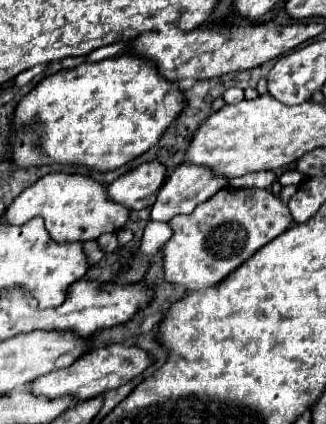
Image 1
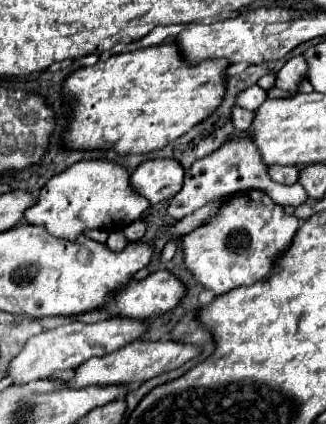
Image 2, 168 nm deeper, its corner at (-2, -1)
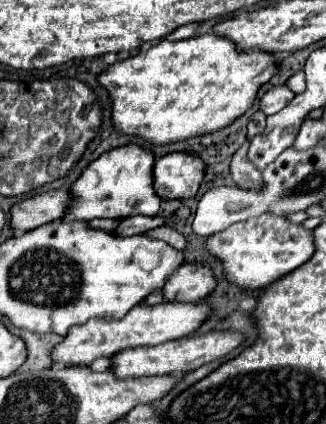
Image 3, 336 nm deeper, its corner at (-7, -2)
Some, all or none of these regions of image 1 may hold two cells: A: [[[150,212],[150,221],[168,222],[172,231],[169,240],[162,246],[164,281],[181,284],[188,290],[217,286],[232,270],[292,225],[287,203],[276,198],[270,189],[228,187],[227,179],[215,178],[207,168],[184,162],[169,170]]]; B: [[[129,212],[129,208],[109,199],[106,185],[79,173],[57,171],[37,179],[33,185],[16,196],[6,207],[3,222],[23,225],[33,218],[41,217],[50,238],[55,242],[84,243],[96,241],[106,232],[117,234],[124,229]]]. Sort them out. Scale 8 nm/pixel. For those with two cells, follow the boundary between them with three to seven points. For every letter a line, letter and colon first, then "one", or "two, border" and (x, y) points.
A: two, border (227, 187), (221, 187), (190, 212), (177, 214), (169, 222)
B: one

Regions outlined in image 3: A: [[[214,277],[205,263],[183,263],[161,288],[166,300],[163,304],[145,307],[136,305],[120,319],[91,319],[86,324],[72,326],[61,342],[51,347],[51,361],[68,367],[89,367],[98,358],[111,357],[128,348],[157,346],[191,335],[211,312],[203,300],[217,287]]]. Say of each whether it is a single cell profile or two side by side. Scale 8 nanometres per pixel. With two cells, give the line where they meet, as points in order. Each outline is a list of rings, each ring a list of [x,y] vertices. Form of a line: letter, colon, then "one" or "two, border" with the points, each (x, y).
A: two, border (165, 302), (184, 302), (202, 302)

